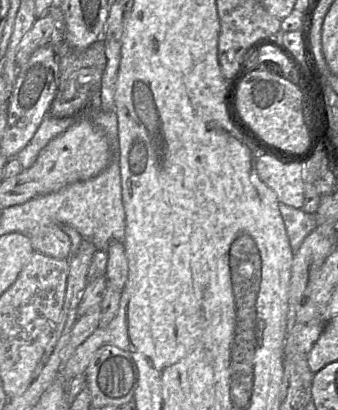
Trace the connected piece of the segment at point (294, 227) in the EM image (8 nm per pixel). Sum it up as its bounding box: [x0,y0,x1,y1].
[278,202,317,253]

